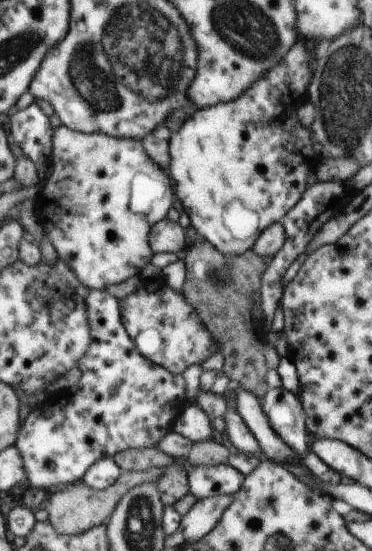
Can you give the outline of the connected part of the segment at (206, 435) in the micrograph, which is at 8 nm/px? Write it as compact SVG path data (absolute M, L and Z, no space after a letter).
M194 403L176 420L173 430L199 444L214 436L212 419L213 417L208 416L199 404Z

